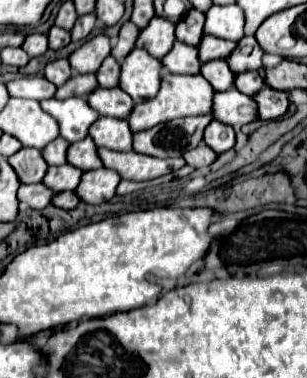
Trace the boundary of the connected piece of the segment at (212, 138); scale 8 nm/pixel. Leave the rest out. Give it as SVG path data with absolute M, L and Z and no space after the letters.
M213 120L211 126L207 126L207 130L205 130L205 142L217 154L223 154L235 146L235 130L233 130L233 126L227 126L219 120Z

